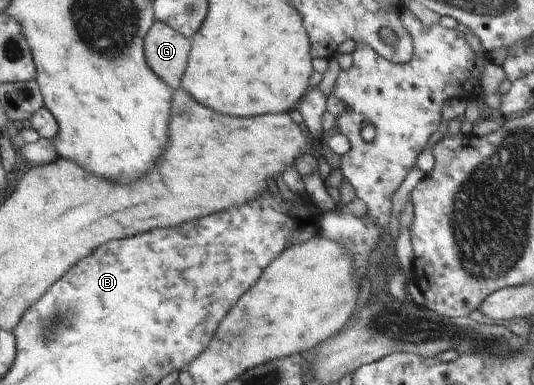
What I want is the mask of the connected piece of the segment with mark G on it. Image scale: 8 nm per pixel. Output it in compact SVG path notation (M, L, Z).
M154 21L144 41L148 66L174 91L181 88L181 78L191 49L191 37L185 37L167 24Z

